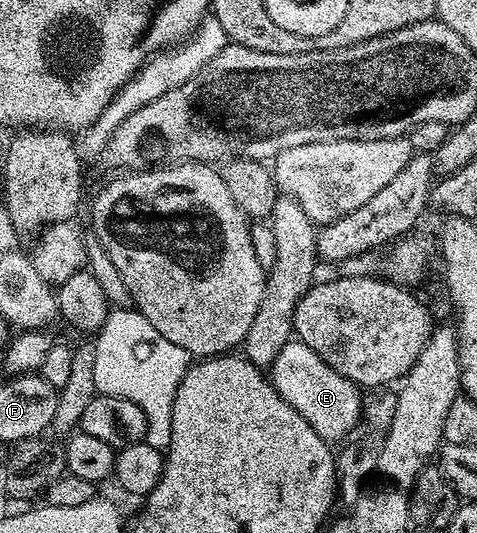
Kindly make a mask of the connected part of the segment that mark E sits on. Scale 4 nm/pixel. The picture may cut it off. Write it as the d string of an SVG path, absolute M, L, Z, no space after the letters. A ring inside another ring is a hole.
M292 339L277 351L277 359L273 359L269 367L269 380L281 399L297 410L301 419L305 419L325 442L342 442L361 420L365 397L362 397L360 386L325 364L321 355L303 341Z

